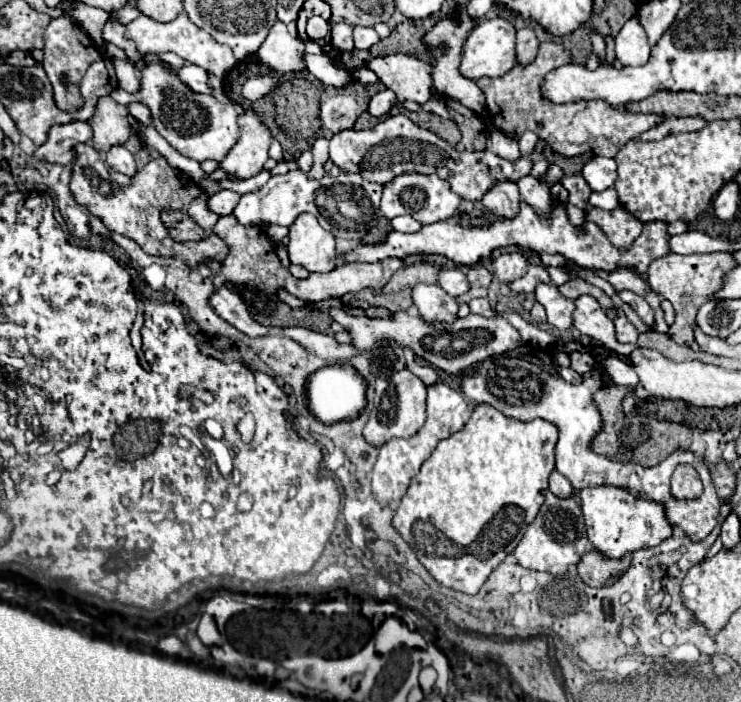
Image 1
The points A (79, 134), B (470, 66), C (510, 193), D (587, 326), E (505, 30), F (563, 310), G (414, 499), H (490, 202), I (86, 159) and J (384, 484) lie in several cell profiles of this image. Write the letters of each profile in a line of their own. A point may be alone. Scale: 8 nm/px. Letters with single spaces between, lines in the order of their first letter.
A
B E
C H
D
F
G
I
J

